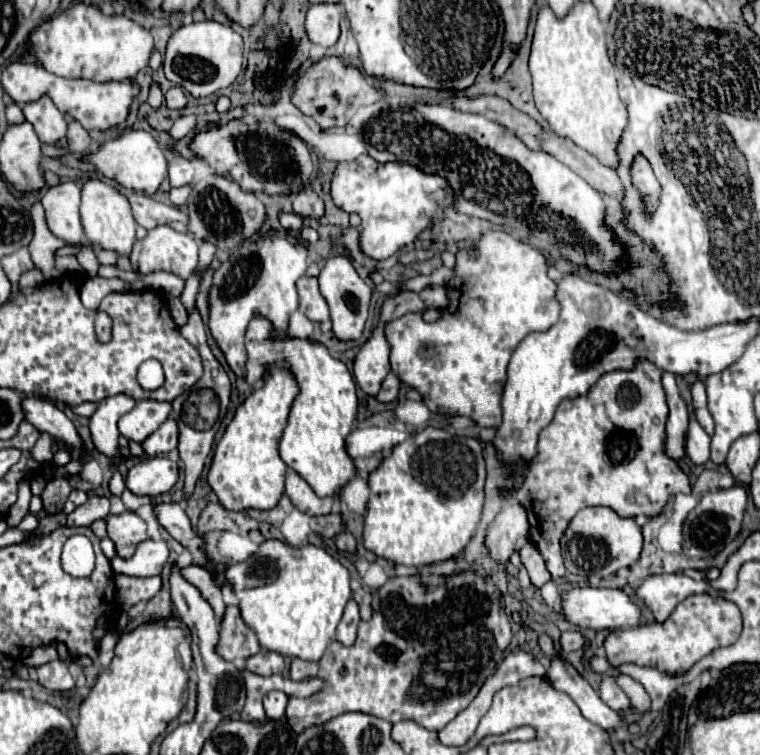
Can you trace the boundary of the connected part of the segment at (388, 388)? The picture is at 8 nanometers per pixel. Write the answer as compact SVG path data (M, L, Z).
M390 373L390 375L384 379L382 389L380 389L380 393L376 395L376 399L378 399L380 403L392 403L392 401L398 397L398 391L400 391L400 379L398 379L394 373Z

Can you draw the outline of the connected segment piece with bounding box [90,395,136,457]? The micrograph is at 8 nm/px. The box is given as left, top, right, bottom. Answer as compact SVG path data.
M116 395L108 397L98 403L94 415L90 417L90 431L94 445L100 453L108 457L118 455L118 419L128 413L136 401L128 395Z

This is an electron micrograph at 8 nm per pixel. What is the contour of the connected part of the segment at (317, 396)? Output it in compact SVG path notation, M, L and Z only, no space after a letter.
M254 315L250 319L246 329L246 381L254 385L256 377L262 377L272 365L286 367L294 375L300 391L294 397L288 423L280 437L280 457L290 469L296 469L308 485L312 485L318 497L338 495L340 487L356 477L354 463L346 453L346 437L352 431L358 409L356 383L348 367L334 359L322 343L286 335L274 337L272 331L274 325L266 317Z

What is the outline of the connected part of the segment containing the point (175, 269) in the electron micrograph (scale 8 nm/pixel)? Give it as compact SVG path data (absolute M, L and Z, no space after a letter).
M158 225L148 231L144 239L138 239L134 243L134 249L130 253L132 267L140 273L152 273L152 271L165 271L174 273L186 280L198 265L198 243L192 235L176 233L168 225Z

